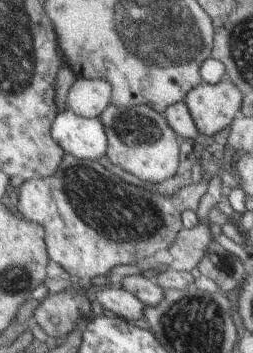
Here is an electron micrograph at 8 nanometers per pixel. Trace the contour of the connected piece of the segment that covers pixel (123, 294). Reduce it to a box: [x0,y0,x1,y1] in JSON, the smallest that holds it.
[94,286,147,321]

